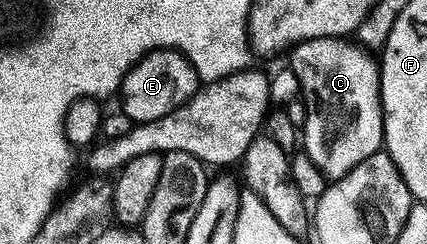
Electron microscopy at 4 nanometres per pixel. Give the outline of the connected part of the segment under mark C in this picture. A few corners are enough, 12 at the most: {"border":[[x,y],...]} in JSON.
{"border":[[346,37],[289,52],[304,151],[330,181],[384,143],[380,63]]}

